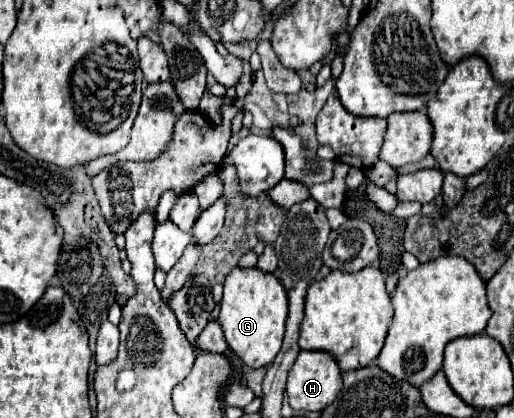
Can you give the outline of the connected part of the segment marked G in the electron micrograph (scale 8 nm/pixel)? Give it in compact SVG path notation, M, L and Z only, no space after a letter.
M234 267L228 273L220 307L220 323L226 343L248 367L268 367L274 361L282 345L286 315L288 297L284 297L284 289L272 273L264 273L258 267Z

